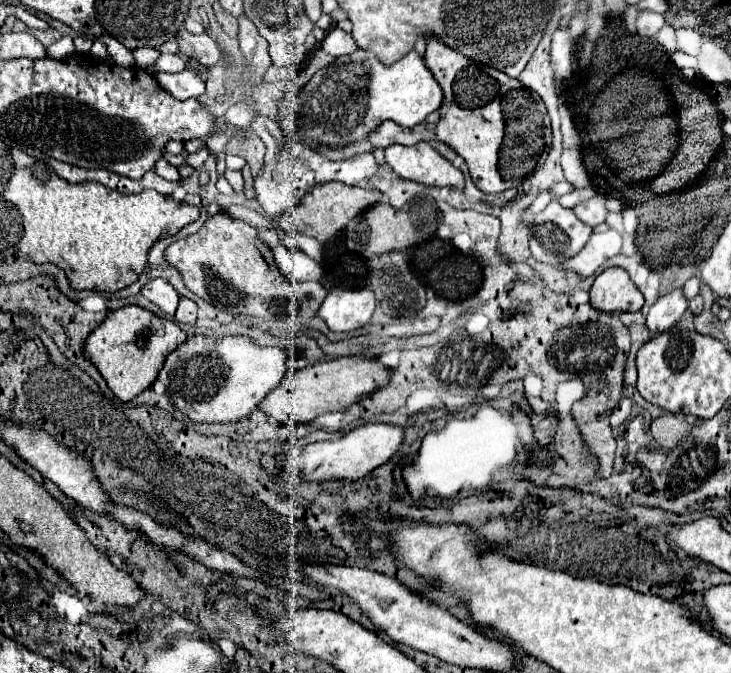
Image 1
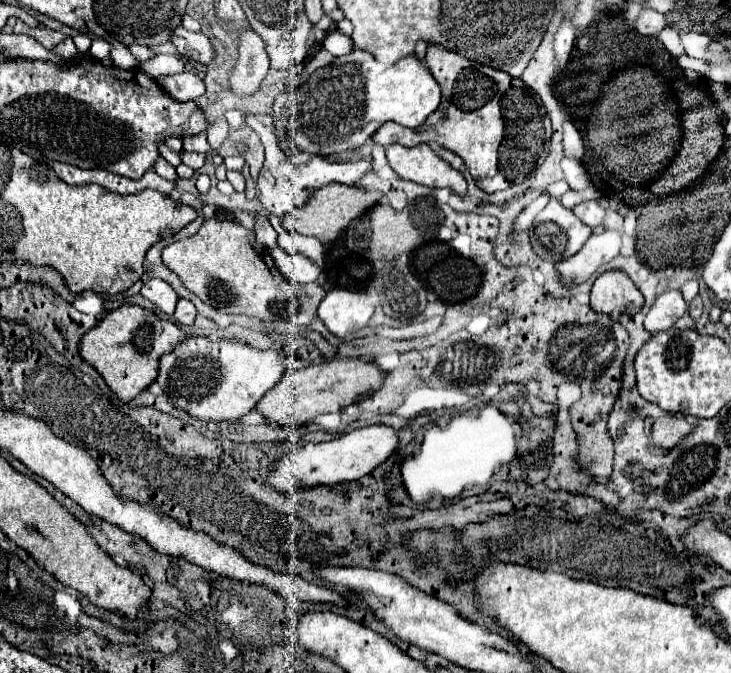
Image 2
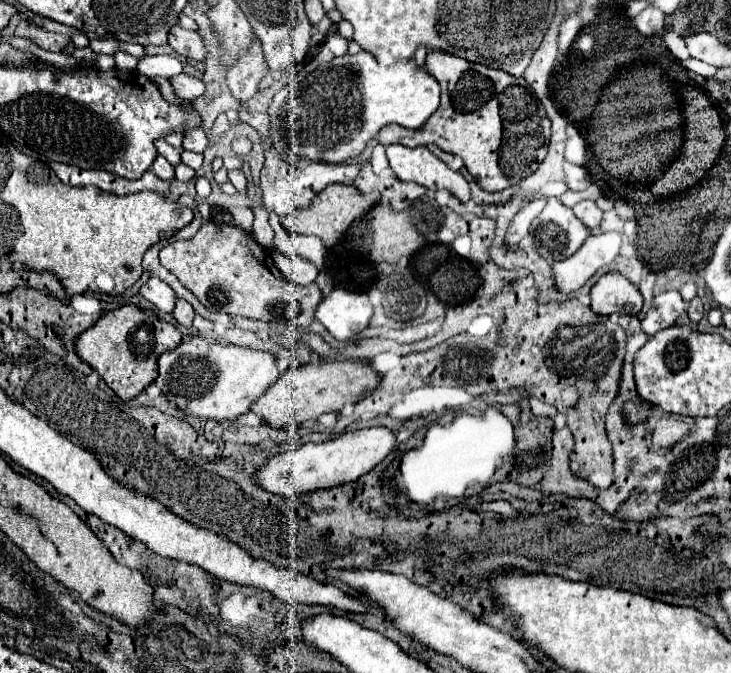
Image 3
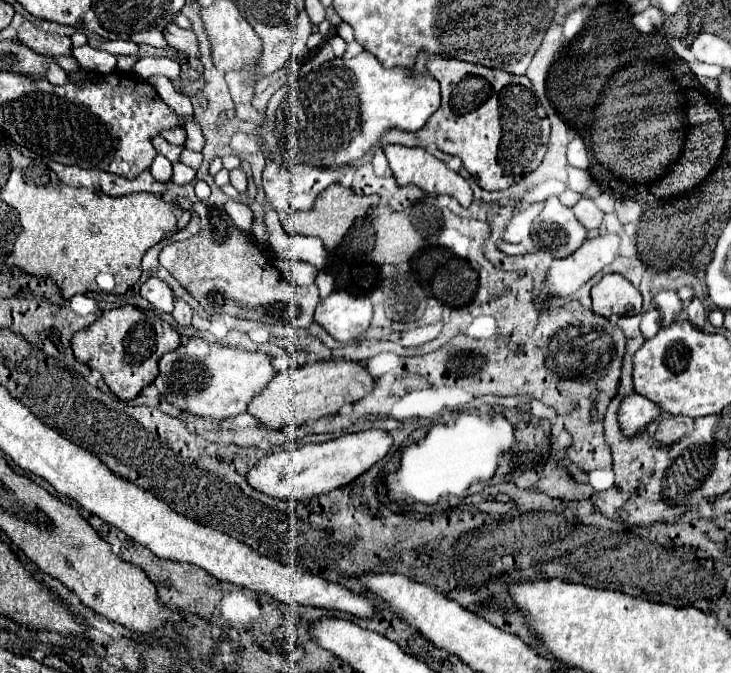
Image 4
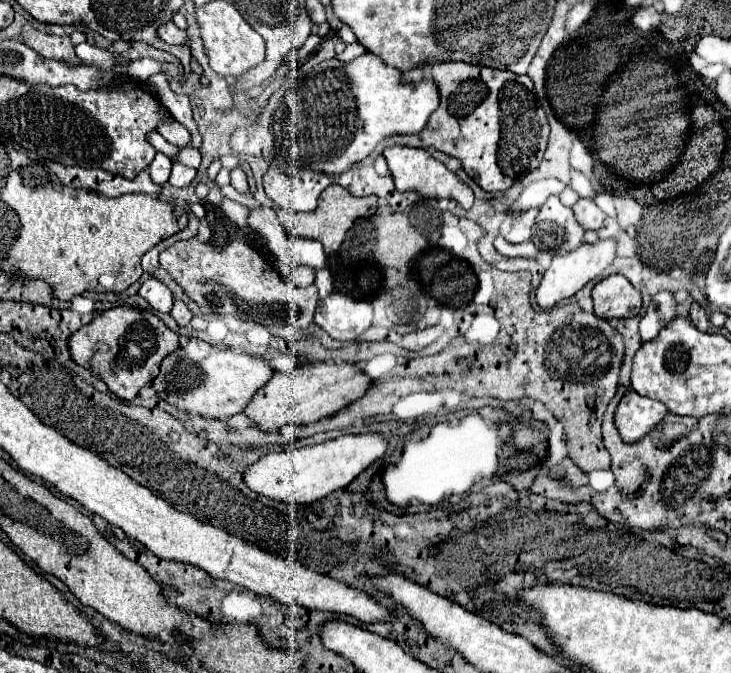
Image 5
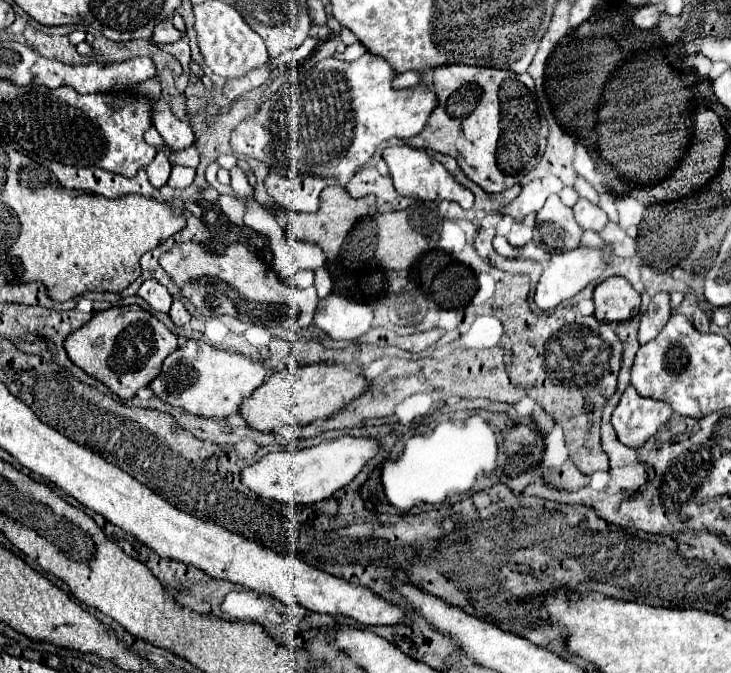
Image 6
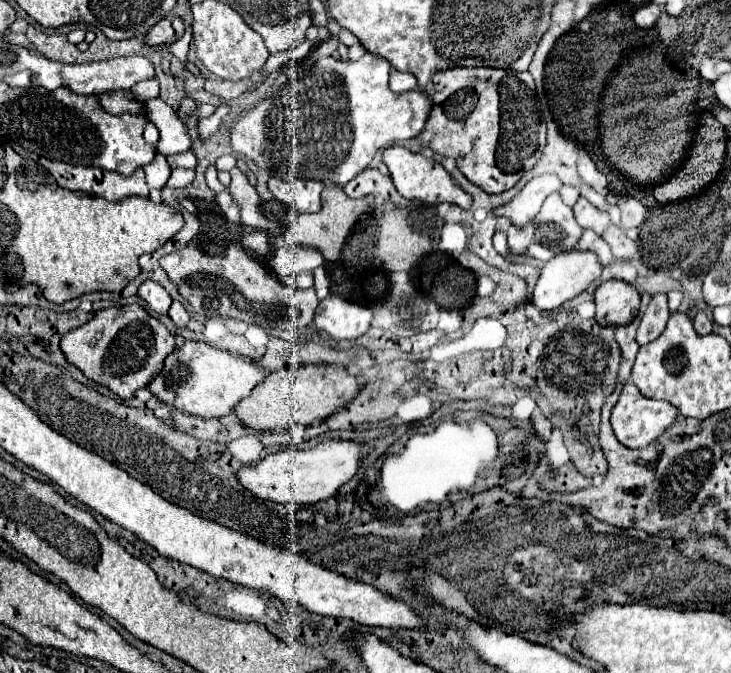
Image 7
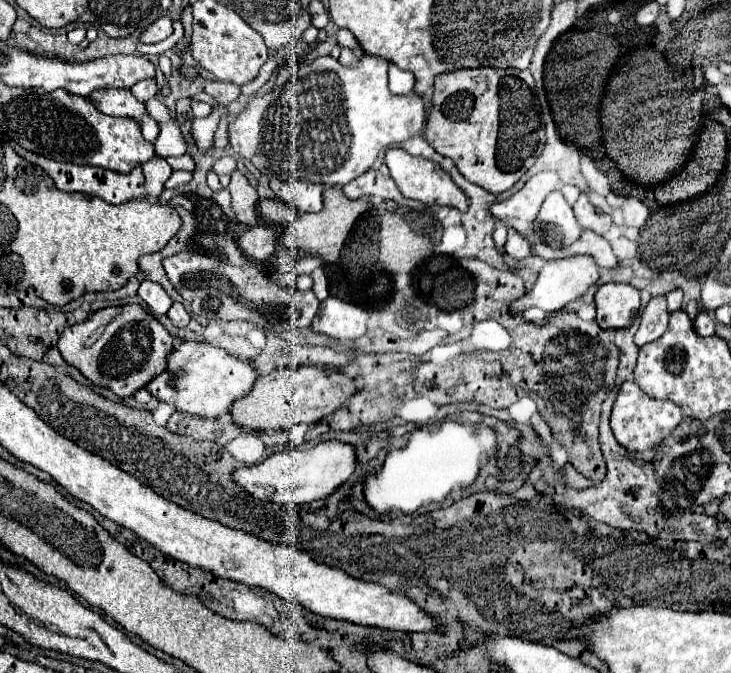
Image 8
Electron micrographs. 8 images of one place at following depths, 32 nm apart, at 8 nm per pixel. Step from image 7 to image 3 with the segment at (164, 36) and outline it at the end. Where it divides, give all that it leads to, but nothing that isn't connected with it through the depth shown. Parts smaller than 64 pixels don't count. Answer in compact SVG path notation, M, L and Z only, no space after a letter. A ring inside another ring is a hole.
M172 26L168 32L168 44L174 48L176 54L182 58L194 58L194 60L204 60L206 48L198 32L194 30L184 30L180 26Z

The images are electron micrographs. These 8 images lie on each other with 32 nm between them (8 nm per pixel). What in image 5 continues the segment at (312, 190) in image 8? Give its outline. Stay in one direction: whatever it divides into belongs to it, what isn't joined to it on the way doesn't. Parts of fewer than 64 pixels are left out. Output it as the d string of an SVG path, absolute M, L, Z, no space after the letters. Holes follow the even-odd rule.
M270 168L264 174L264 190L278 210L312 212L316 210L320 196L320 174L302 170L296 176L286 176L284 172Z

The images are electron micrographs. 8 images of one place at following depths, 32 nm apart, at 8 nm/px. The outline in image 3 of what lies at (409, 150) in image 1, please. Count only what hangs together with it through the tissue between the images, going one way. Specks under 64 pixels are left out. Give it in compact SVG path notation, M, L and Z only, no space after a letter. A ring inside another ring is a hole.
M392 144L386 146L386 156L398 180L416 182L430 190L448 190L460 202L468 204L470 186L464 180L464 176L460 172L450 170L428 148L424 146L406 148L400 144Z

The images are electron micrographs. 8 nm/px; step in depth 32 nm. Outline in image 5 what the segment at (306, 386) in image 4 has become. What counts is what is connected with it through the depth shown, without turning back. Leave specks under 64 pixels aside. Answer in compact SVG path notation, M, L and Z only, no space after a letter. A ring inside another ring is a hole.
M346 362L304 364L300 368L294 368L292 372L274 372L272 380L268 380L268 384L264 384L260 392L256 392L250 404L246 404L244 414L254 422L256 428L264 432L276 432L286 424L302 426L328 418L346 404L362 398L370 386L372 380L362 370Z

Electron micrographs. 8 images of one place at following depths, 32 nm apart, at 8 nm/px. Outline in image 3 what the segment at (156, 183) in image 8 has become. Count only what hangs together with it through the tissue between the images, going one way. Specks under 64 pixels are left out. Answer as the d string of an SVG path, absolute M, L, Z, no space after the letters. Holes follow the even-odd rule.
M158 156L152 164L152 172L160 178L160 180L174 180L174 166L168 164L168 160L164 160L164 156Z

